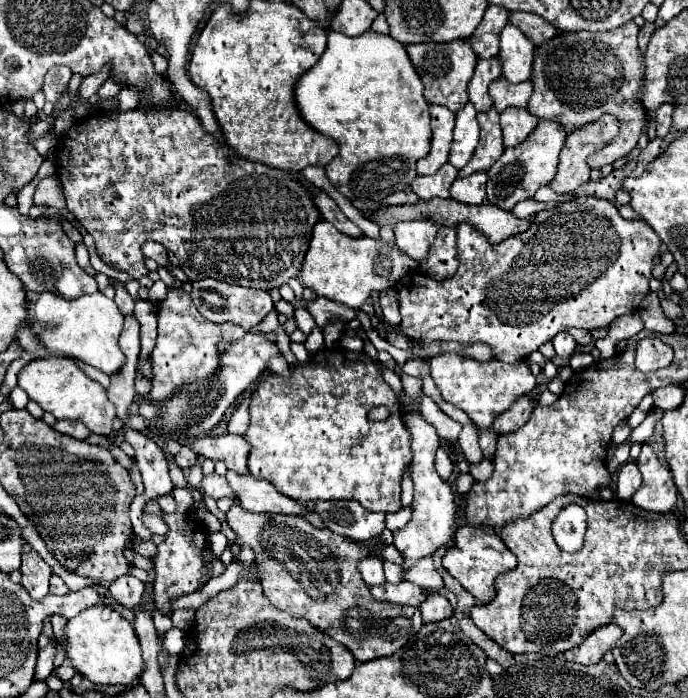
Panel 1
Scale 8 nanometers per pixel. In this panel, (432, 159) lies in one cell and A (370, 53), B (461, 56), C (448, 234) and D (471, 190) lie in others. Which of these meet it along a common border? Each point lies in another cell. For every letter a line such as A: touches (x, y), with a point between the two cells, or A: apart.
A: touches (430, 140)
B: touches (444, 106)
C: apart
D: apart

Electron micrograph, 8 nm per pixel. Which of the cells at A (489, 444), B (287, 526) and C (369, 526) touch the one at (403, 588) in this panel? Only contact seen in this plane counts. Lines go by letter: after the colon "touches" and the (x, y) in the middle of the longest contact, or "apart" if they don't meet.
A: apart
B: touches (389, 602)
C: apart

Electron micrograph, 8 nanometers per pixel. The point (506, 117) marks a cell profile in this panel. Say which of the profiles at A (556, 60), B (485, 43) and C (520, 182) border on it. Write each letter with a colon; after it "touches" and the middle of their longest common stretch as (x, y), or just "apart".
A: touches (532, 113)
B: apart
C: touches (526, 138)

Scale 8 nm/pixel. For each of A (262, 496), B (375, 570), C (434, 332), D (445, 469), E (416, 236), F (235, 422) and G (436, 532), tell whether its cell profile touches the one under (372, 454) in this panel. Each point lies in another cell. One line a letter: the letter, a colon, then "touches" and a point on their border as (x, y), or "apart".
A: touches (277, 489)
B: apart
C: apart
D: apart
E: apart
F: touches (248, 415)
G: touches (408, 435)

